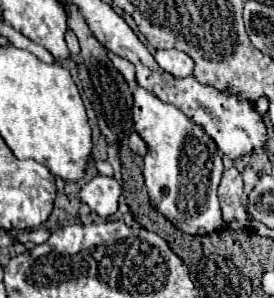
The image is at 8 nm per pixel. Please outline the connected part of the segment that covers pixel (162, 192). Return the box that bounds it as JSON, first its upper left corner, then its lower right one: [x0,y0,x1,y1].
[133,85,223,235]

